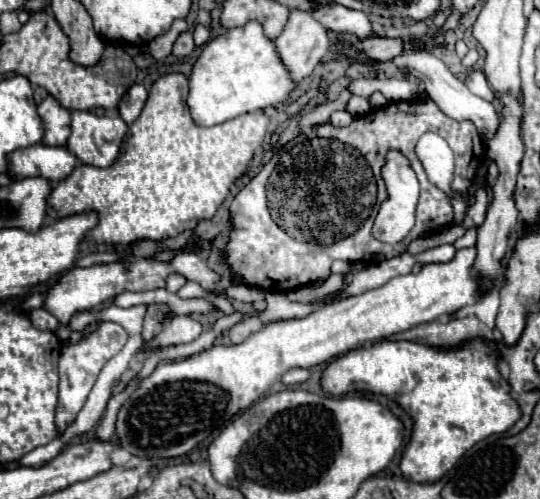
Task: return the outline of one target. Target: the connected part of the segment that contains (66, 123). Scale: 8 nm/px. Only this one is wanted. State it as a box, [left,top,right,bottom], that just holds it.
[38,96,72,146]

